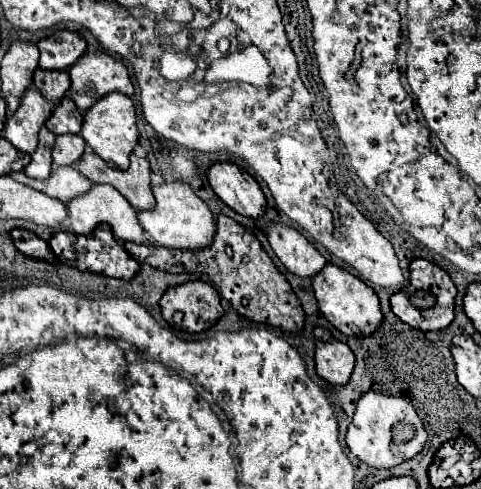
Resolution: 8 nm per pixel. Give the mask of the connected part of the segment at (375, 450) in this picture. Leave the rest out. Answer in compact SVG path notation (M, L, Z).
M367 392L357 402L345 442L351 450L351 454L357 456L367 466L393 468L393 466L417 456L423 450L423 446L427 442L427 432L423 428L423 422L419 420L415 408L407 400L397 398L397 396L385 396L381 392Z

